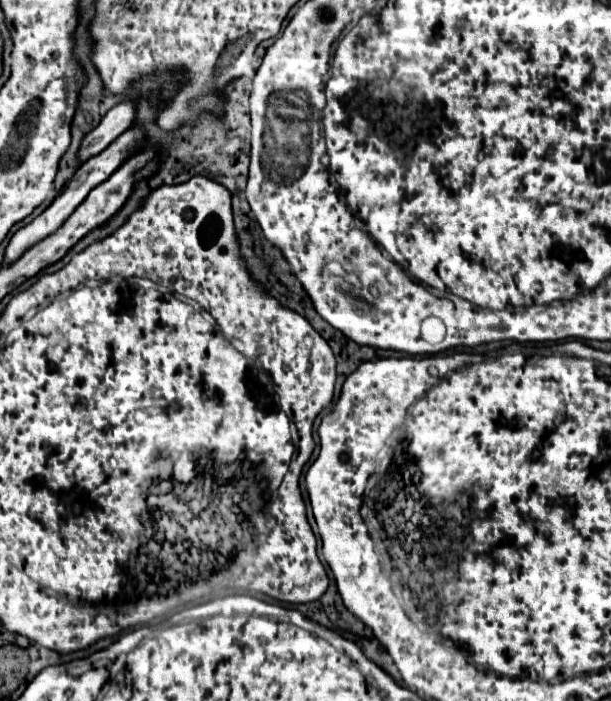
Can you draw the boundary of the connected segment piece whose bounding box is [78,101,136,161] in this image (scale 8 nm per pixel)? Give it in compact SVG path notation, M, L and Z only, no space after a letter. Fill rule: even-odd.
M122 101L114 105L104 115L100 125L84 137L82 149L78 151L78 159L86 161L94 157L96 153L104 151L116 137L120 137L126 129L130 129L134 117L136 117L136 101Z

